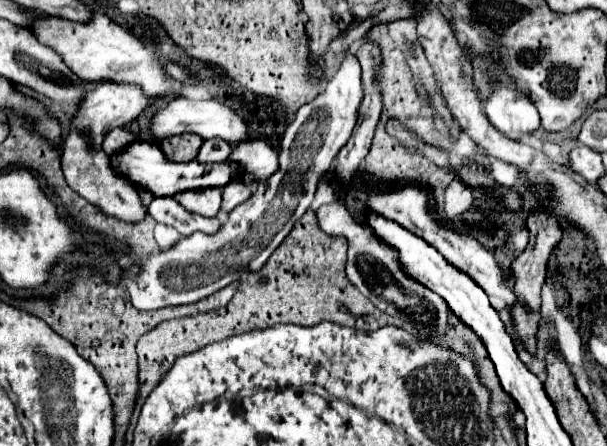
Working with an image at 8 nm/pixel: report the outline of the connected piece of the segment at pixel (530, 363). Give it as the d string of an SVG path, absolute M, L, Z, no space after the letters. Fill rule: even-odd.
M516 343L516 351L518 351L518 357L522 359L522 363L524 363L534 375L546 371L546 363L542 361L542 357L538 357L538 355L530 355L528 351L524 351L524 347L522 347L520 343Z

